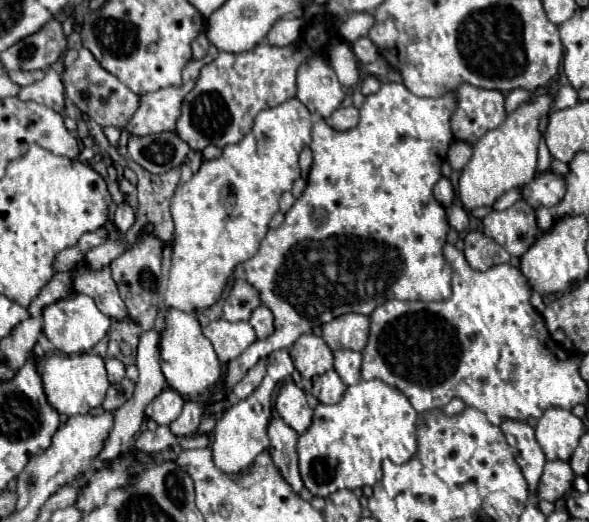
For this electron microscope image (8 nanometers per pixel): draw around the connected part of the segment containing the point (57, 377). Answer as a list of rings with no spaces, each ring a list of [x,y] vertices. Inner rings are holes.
[[[46,353],[42,357],[36,357],[34,363],[36,363],[36,369],[38,369],[40,377],[42,377],[48,405],[52,409],[56,409],[58,413],[64,413],[68,417],[86,415],[90,409],[100,407],[100,403],[104,401],[106,389],[110,387],[108,377],[106,377],[104,359],[94,355],[94,353],[64,355],[64,357]]]

